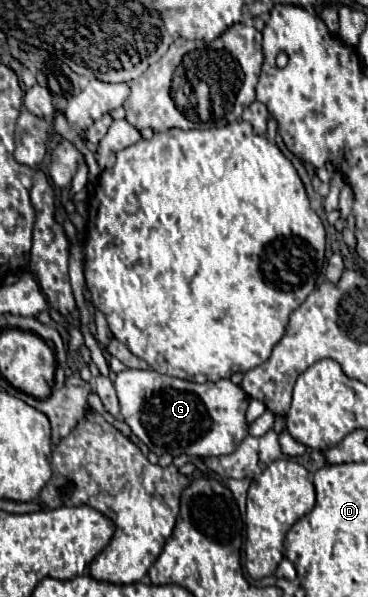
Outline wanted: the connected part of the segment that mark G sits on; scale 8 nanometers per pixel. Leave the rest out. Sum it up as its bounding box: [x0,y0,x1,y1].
[114,368,250,456]

